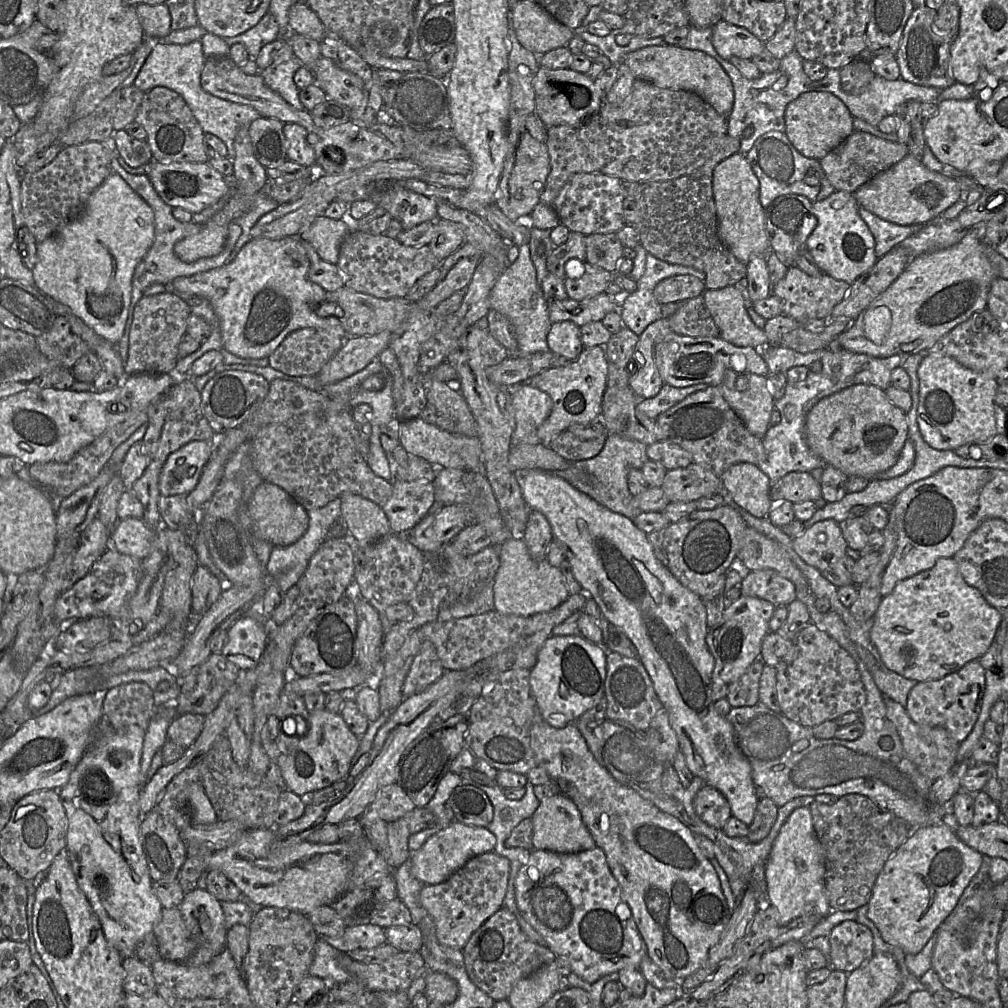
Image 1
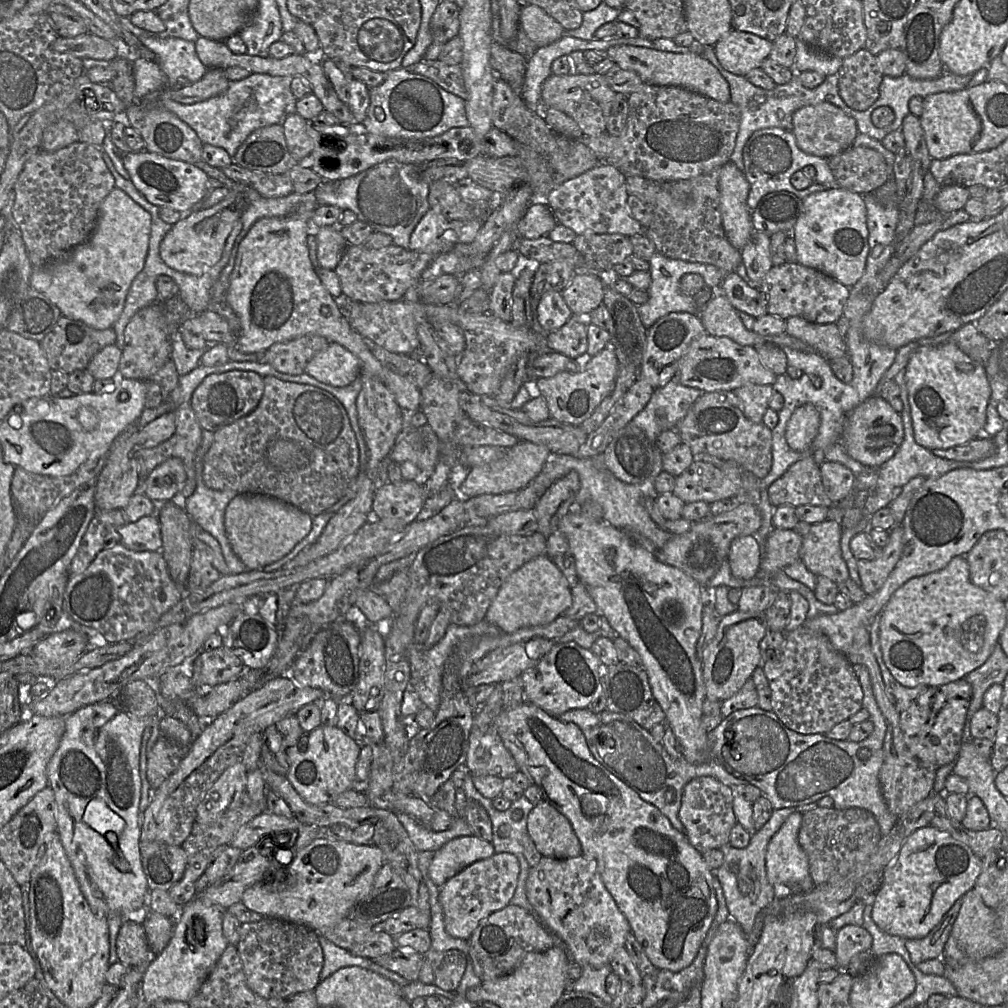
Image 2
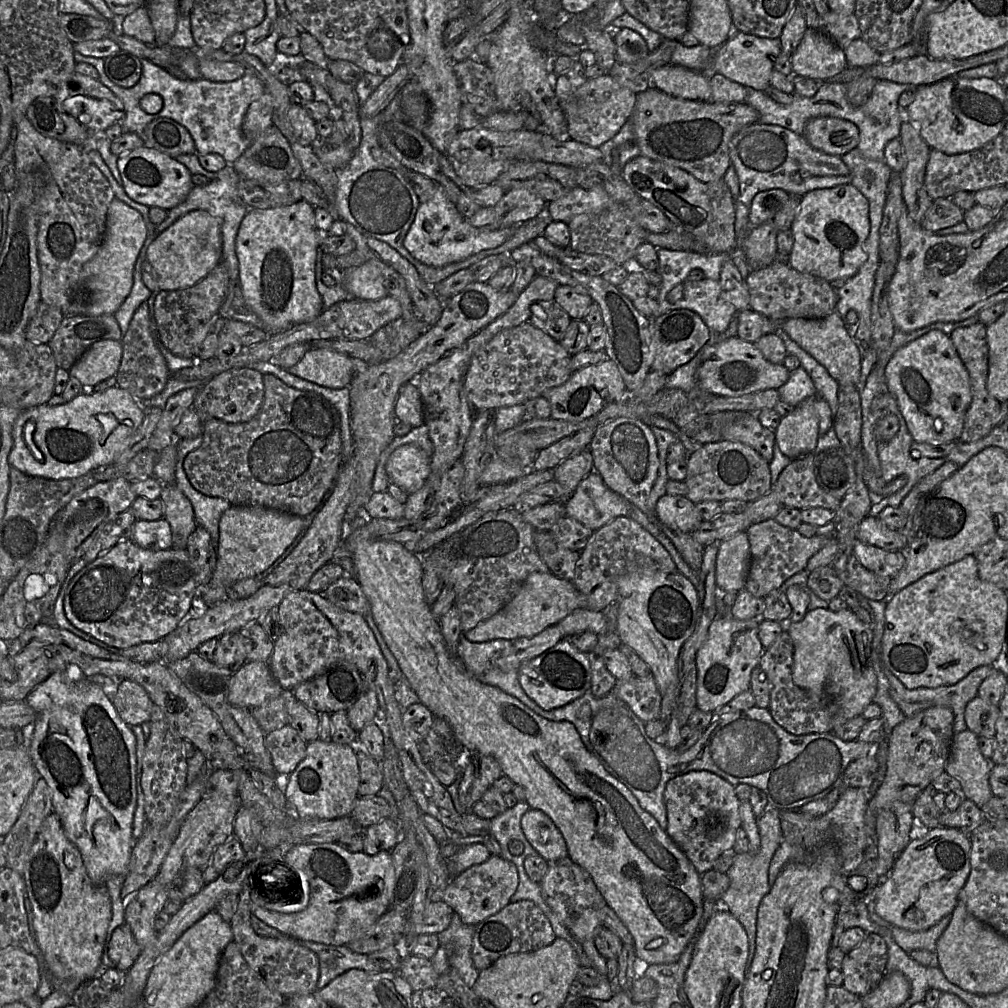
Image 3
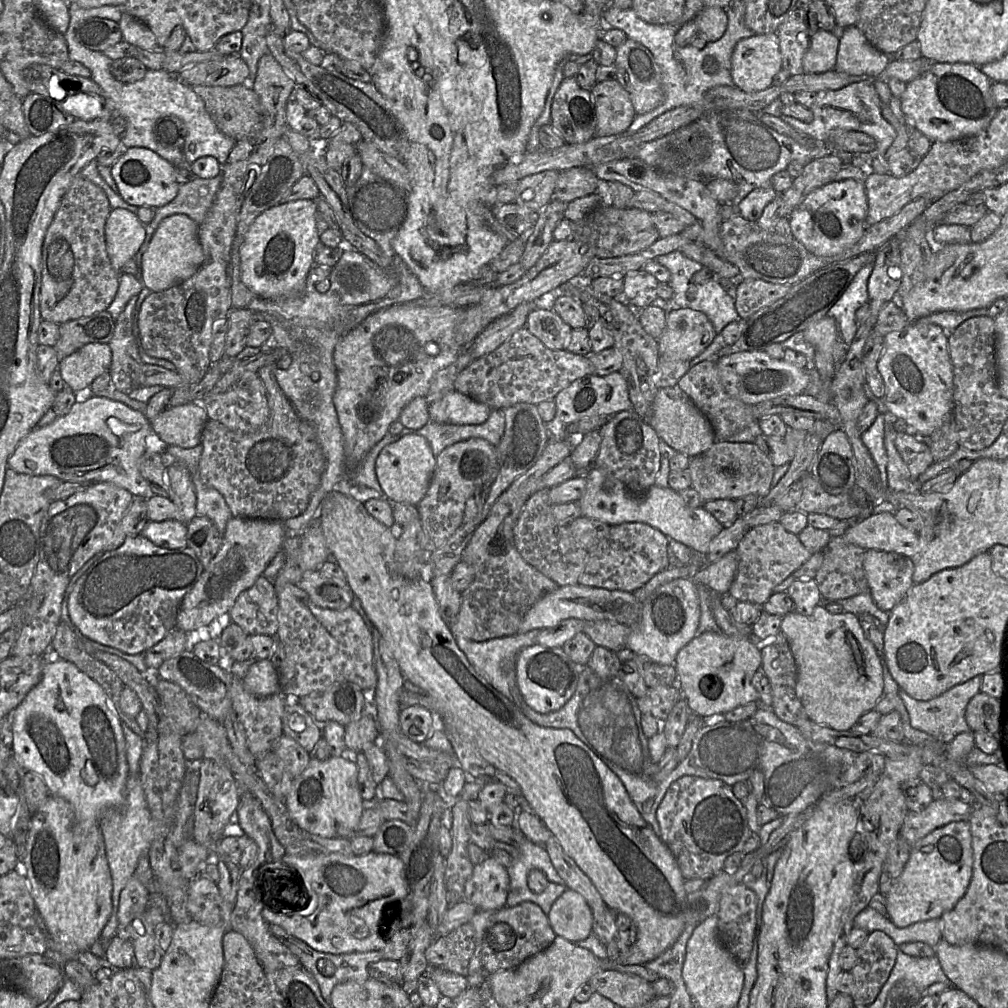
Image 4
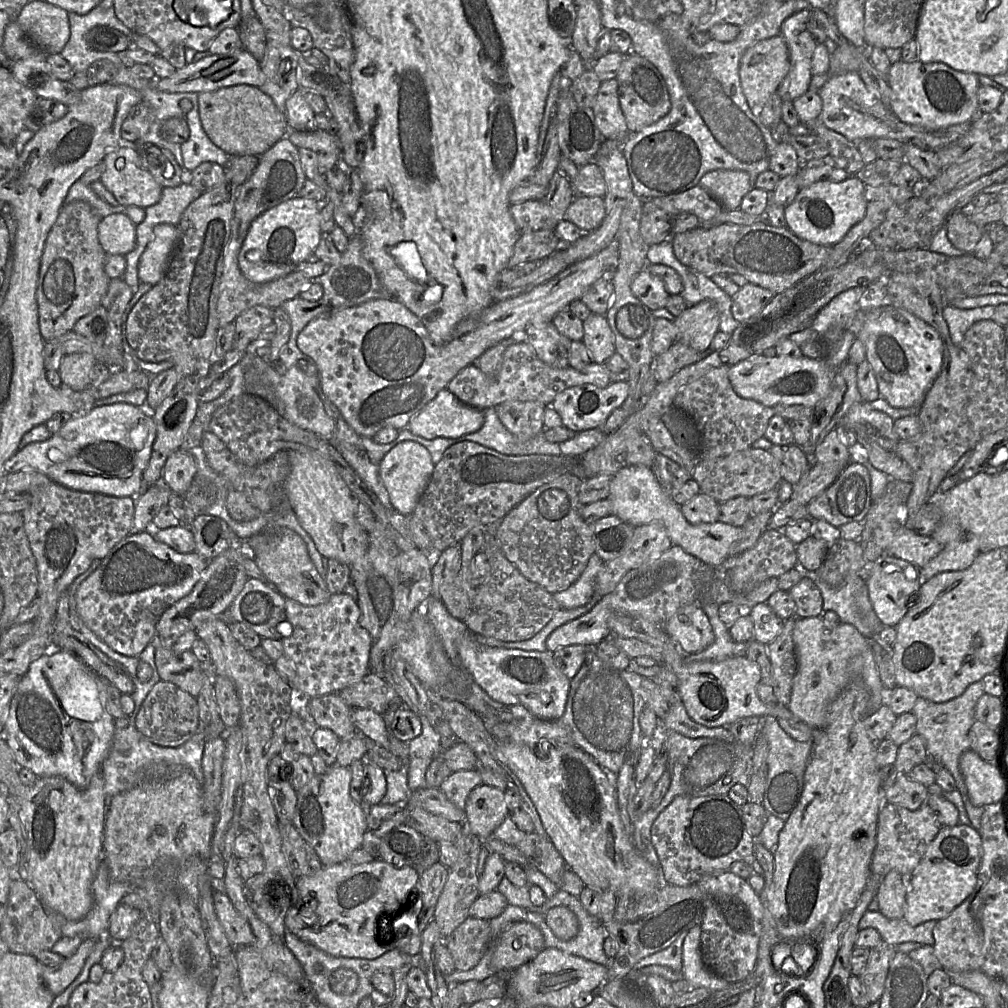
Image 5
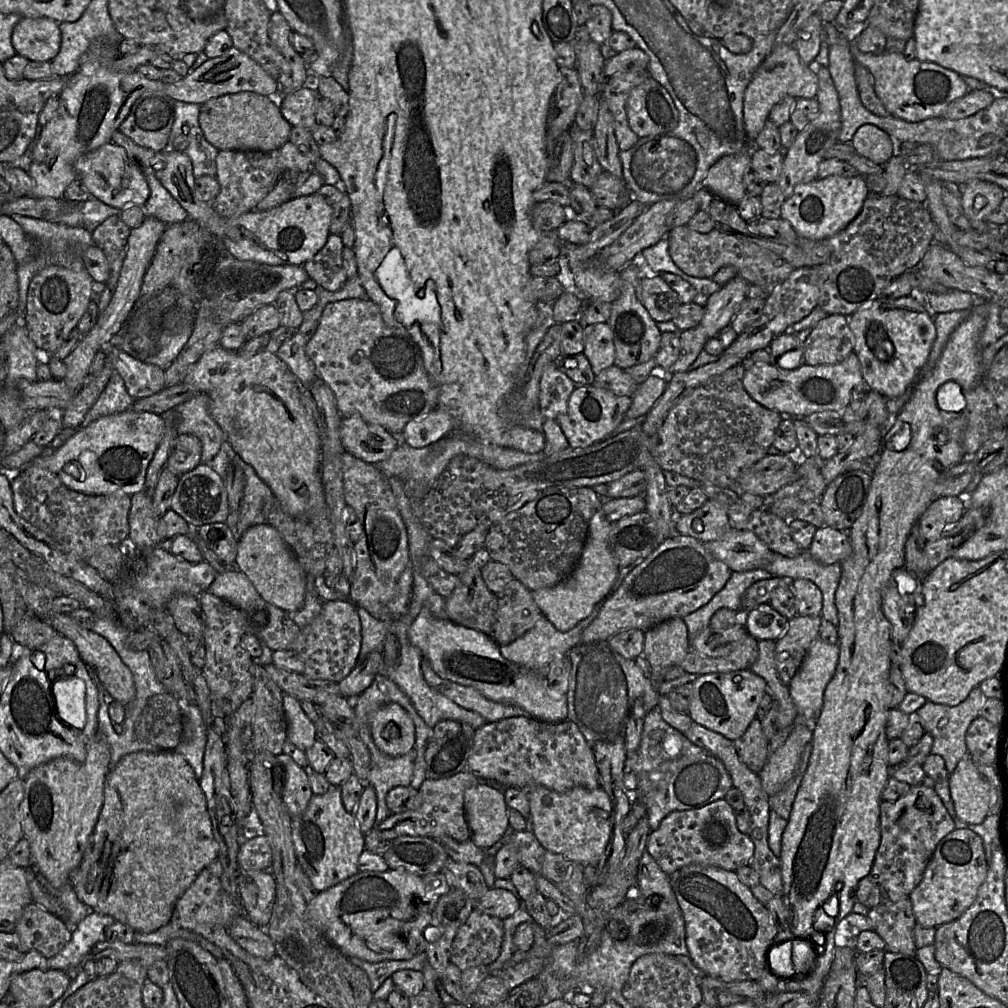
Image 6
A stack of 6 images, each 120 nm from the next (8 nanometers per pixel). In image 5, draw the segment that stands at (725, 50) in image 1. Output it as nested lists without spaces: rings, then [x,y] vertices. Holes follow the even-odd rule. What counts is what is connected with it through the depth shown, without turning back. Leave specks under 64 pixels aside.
[[[781,34],[758,41],[745,50],[740,60],[739,77],[743,94],[754,115],[760,115],[768,99],[778,90],[789,68],[789,52]]]

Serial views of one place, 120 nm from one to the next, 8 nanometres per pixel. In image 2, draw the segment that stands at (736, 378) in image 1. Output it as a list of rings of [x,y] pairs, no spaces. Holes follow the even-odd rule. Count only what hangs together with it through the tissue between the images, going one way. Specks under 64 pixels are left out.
[[[747,383],[733,392],[741,401],[745,417],[754,423],[761,423],[773,394],[772,385]]]

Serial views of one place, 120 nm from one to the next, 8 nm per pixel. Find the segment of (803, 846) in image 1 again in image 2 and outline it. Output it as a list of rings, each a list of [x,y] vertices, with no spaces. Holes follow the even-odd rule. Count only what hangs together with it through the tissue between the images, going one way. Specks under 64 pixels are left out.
[[[792,813],[768,843],[766,872],[768,881],[777,886],[794,885],[792,891],[806,892],[813,887],[809,860],[798,842],[803,814]]]

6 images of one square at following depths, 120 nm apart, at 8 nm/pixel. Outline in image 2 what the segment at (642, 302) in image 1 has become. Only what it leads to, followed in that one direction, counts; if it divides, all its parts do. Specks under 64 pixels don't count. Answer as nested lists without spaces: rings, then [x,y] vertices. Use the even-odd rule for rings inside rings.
[[[655,251],[648,260],[650,263],[651,283],[646,290],[649,294],[649,299],[646,303],[637,306],[637,311],[643,325],[649,329],[661,317],[673,312],[700,312],[693,296],[683,293],[680,290],[680,279],[684,274],[697,273],[702,276],[706,287],[720,288],[724,279],[723,272],[714,265],[689,262],[680,259],[672,259],[664,256],[663,254]]]

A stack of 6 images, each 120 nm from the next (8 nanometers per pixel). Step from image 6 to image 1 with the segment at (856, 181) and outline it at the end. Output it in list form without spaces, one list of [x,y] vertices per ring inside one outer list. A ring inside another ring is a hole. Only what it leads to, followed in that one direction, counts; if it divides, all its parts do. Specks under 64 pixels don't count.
[[[835,190],[823,200],[812,204],[817,224],[805,243],[805,250],[812,256],[822,273],[851,285],[867,272],[878,260],[875,254],[875,240],[858,212],[859,204],[853,193]]]

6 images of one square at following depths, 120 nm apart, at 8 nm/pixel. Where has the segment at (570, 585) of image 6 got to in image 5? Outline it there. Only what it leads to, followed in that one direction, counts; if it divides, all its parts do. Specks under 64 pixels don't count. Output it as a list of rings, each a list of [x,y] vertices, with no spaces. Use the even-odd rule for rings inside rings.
[[[593,553],[581,576],[567,589],[553,594],[561,609],[574,609],[590,602],[594,596],[596,577],[603,568],[604,563],[604,560],[596,553]]]

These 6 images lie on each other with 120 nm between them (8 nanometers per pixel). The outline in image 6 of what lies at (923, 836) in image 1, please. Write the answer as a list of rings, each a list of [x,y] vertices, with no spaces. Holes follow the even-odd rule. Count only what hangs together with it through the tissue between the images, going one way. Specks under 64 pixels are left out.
[[[969,828],[950,832],[937,844],[920,883],[909,895],[916,922],[937,928],[959,918],[976,900],[987,869],[982,838]]]

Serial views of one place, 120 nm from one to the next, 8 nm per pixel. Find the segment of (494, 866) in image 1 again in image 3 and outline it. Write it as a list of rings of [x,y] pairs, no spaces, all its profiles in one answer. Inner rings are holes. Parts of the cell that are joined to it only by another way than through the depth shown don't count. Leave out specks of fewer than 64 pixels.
[[[491,855],[484,863],[473,865],[461,874],[453,876],[443,893],[442,901],[459,915],[464,924],[476,926],[510,903],[518,882],[515,864],[501,856]]]

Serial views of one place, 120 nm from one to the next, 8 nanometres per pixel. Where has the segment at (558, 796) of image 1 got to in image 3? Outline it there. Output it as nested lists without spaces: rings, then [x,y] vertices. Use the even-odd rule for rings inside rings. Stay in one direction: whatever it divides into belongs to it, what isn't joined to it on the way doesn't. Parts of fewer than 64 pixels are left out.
[[[528,810],[522,816],[521,828],[530,845],[547,862],[556,862],[568,856],[562,833],[543,811]]]

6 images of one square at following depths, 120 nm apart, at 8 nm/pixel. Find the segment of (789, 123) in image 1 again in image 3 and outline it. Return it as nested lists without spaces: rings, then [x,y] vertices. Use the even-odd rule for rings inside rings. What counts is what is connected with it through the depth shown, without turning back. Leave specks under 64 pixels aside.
[[[815,117],[807,122],[804,138],[815,149],[843,156],[859,145],[859,130],[852,122],[836,117]]]

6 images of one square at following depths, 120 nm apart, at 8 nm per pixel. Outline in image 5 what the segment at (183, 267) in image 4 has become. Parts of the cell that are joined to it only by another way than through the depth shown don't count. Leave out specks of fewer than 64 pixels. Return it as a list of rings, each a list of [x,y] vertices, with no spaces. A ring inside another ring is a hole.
[[[158,224],[139,261],[139,280],[157,285],[164,277],[178,241],[177,226]]]

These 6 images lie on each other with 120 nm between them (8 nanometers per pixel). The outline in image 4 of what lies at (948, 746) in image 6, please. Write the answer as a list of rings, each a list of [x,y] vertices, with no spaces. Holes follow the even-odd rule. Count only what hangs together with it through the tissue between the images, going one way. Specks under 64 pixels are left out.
[[[977,675],[970,680],[956,685],[943,694],[927,701],[914,699],[900,687],[898,694],[903,700],[909,713],[911,725],[915,729],[926,732],[937,740],[948,744],[958,734],[971,731],[971,728],[965,718],[966,707],[969,701],[981,691],[982,681],[983,675]]]

